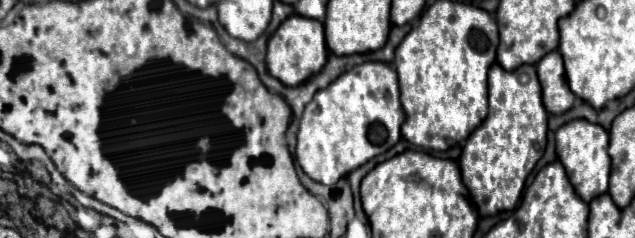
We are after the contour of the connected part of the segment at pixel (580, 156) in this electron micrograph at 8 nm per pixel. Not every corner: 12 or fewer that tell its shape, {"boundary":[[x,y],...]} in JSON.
{"boundary":[[588,120],[556,132],[576,194],[608,192],[608,132]]}

